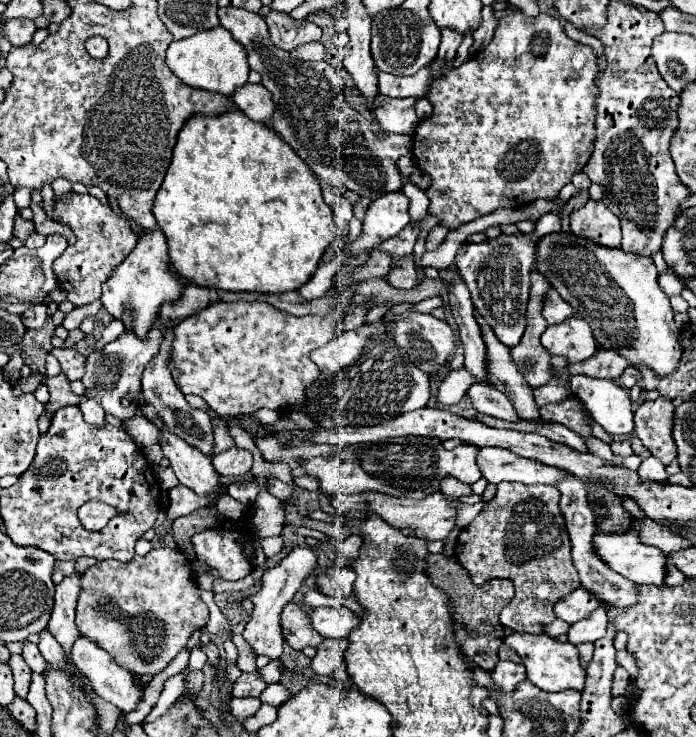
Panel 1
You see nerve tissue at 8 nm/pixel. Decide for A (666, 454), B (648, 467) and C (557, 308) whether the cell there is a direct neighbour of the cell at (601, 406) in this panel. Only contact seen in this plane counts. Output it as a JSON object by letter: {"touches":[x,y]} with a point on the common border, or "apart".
{"A":{"touches":[633,419]},"B":"apart","C":"apart"}

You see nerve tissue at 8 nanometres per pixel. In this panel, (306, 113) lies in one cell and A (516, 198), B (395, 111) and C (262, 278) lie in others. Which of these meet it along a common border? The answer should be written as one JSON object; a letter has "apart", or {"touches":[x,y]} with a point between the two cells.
{"A":{"touches":[411,143]},"B":{"touches":[401,133]},"C":{"touches":[293,150]}}

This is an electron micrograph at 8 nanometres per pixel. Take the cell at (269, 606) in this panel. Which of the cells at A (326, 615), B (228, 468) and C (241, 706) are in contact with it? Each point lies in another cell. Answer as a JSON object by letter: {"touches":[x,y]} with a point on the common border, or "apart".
{"A":"apart","B":"apart","C":"apart"}

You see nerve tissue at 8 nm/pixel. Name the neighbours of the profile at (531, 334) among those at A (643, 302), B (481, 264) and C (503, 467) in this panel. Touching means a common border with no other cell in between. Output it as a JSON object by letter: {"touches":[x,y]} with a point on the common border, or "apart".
{"A":{"touches":[543,277]},"B":{"touches":[526,309]},"C":"apart"}

